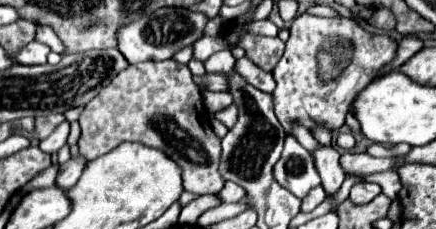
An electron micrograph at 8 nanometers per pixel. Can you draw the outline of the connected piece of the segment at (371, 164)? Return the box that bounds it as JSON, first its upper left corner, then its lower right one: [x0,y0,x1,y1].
[341,152,391,174]

